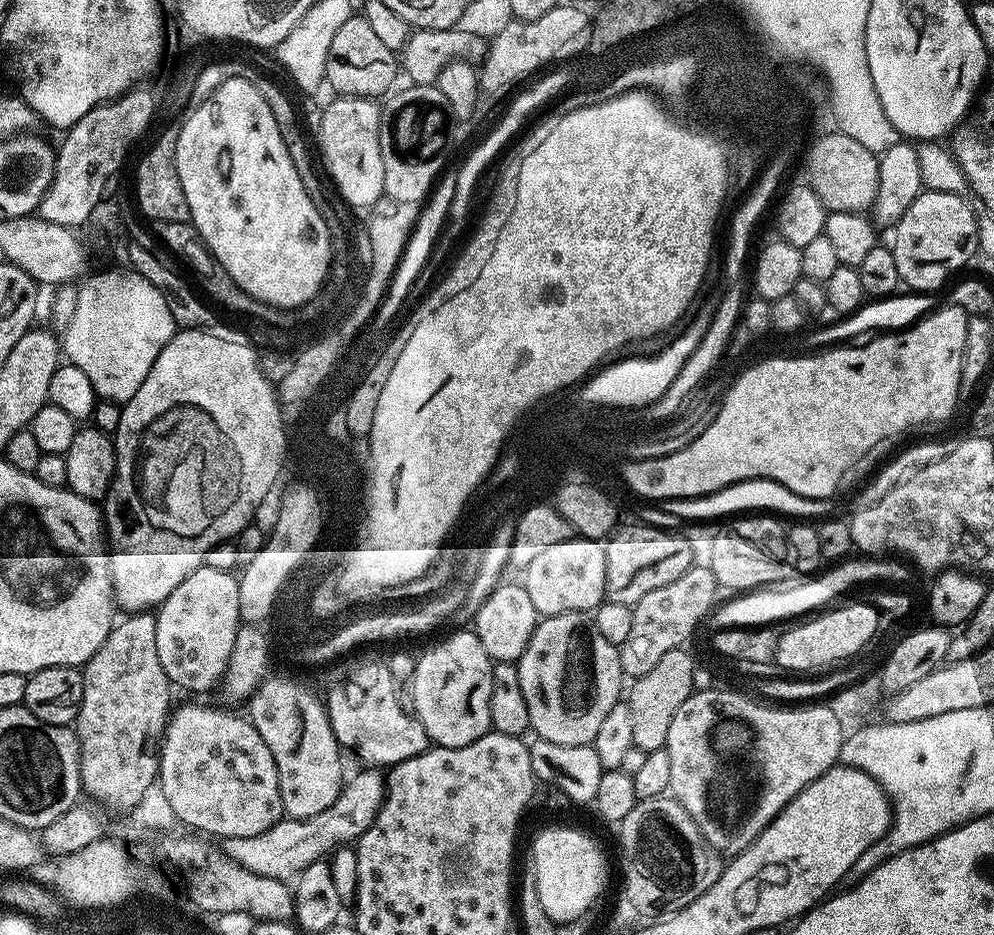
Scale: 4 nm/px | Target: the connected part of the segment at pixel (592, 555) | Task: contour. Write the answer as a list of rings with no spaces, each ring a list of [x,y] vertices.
[[[573,538],[566,542],[558,542],[558,546],[549,546],[547,550],[542,550],[542,554],[538,554],[538,558],[534,558],[534,562],[530,562],[530,566],[523,569],[522,576],[526,594],[530,594],[530,602],[534,602],[541,617],[563,612],[591,613],[606,600],[608,590],[606,547],[596,538]]]

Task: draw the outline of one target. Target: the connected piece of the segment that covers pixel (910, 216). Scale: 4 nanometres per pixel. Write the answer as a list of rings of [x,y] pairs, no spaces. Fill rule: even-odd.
[[[924,190],[912,199],[908,209],[895,221],[896,241],[891,241],[890,247],[894,254],[894,262],[898,262],[900,279],[905,285],[909,284],[912,287],[909,289],[920,294],[931,293],[933,291],[931,288],[942,287],[947,276],[952,276],[959,268],[966,267],[968,259],[974,254],[977,255],[977,213],[972,212],[972,208],[968,203],[969,201],[962,196]]]

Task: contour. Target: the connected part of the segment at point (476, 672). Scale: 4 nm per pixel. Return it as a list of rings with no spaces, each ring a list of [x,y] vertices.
[[[452,630],[441,635],[424,653],[416,656],[416,669],[411,678],[414,682],[412,706],[414,715],[426,730],[429,741],[442,748],[470,746],[478,738],[482,738],[492,728],[490,702],[494,687],[494,661],[486,654],[482,642],[472,630]]]

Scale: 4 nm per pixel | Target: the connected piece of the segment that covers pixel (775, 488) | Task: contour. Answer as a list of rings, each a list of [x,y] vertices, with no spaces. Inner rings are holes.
[[[748,479],[740,483],[731,484],[722,491],[714,492],[709,496],[693,497],[689,501],[664,500],[659,503],[658,508],[674,518],[686,518],[688,520],[710,520],[722,516],[734,516],[747,512],[769,512],[783,516],[788,514],[796,516],[792,518],[822,518],[829,515],[833,501],[831,499],[808,499],[801,495],[794,494],[788,487],[782,486],[770,479]],[[778,512],[778,513],[776,513]]]

